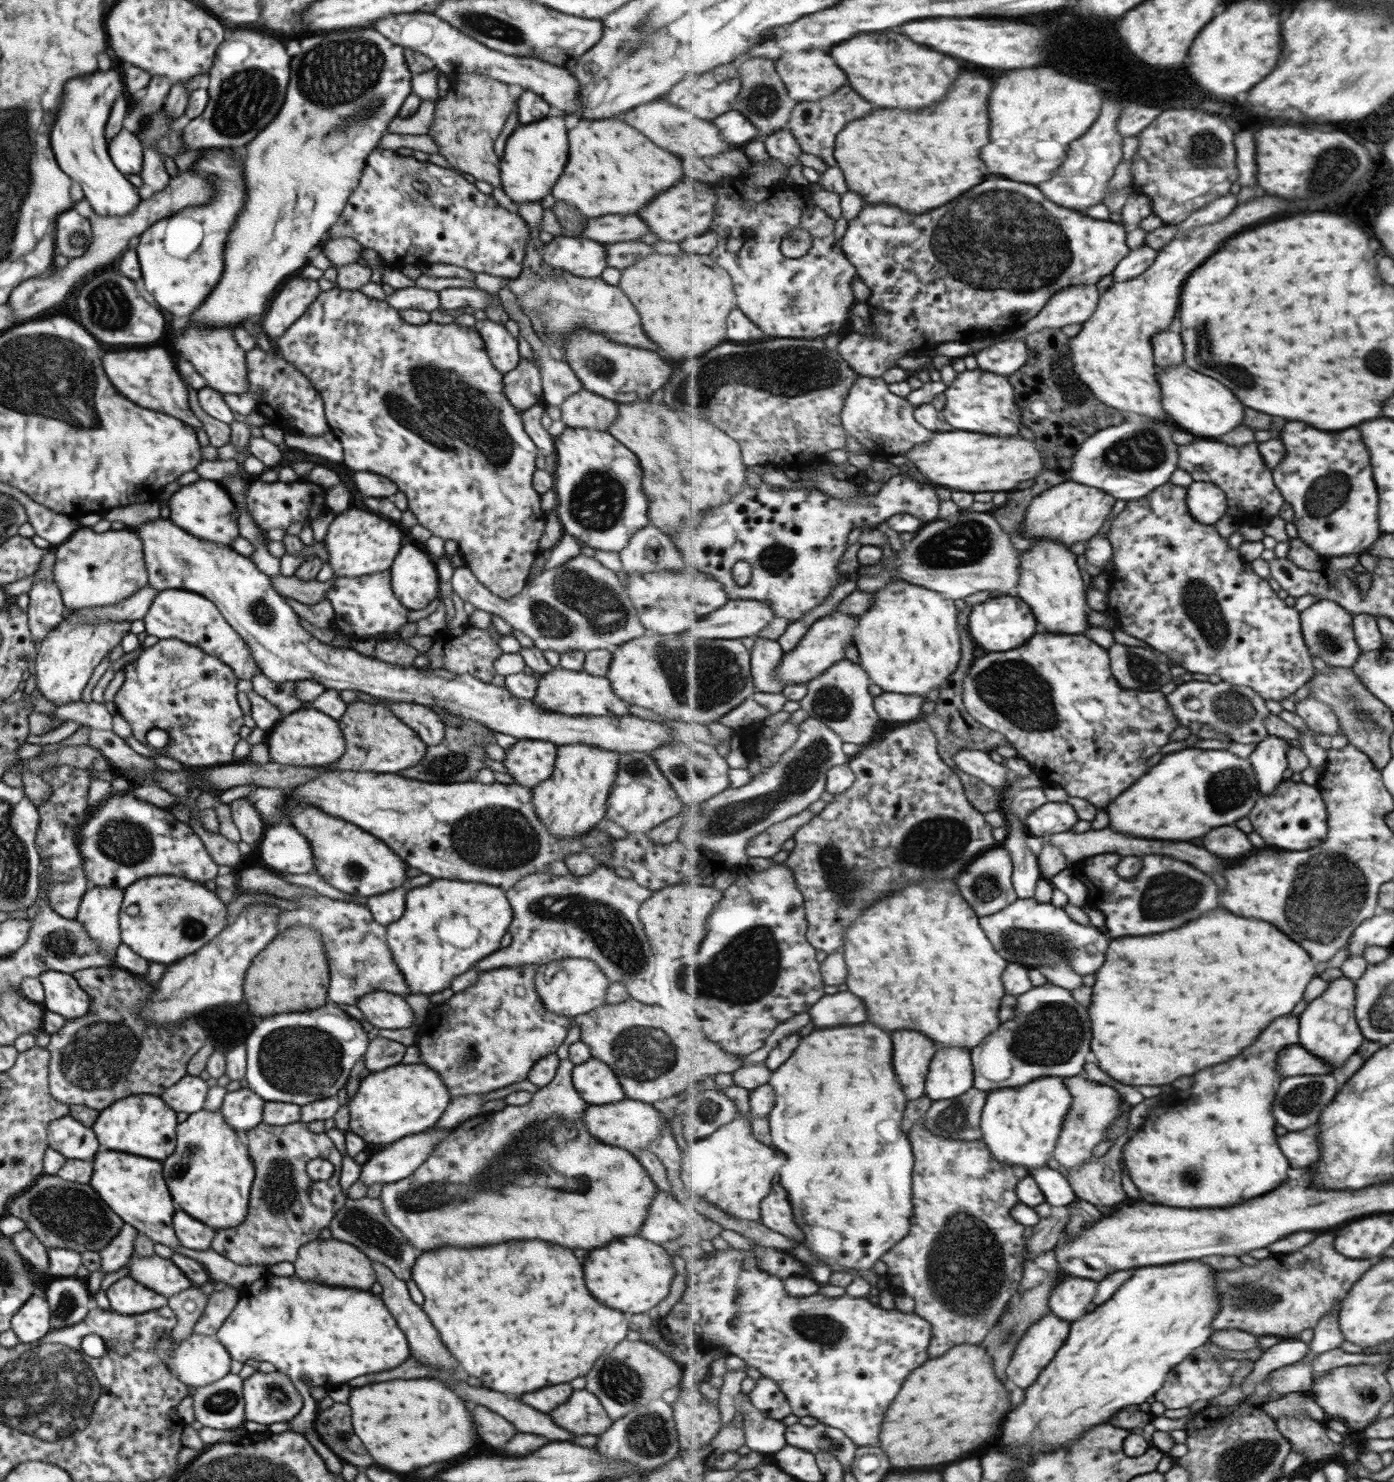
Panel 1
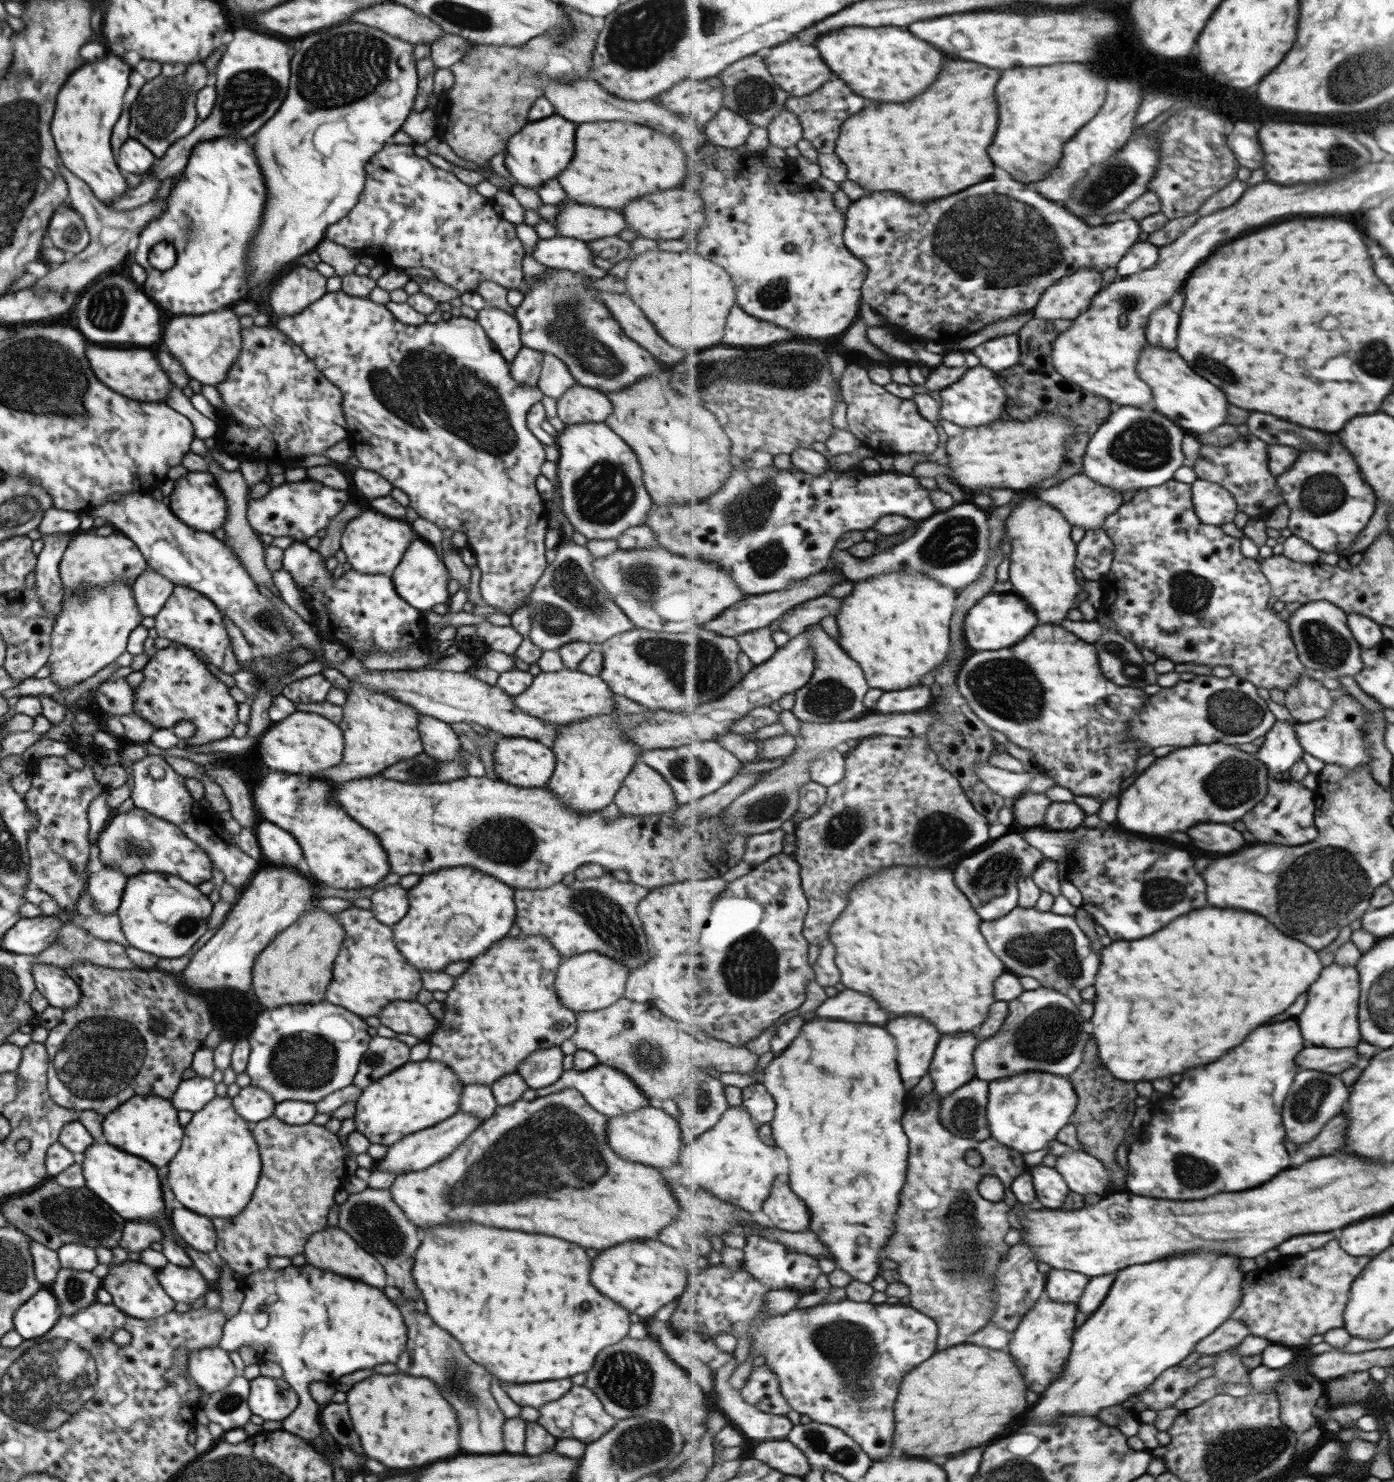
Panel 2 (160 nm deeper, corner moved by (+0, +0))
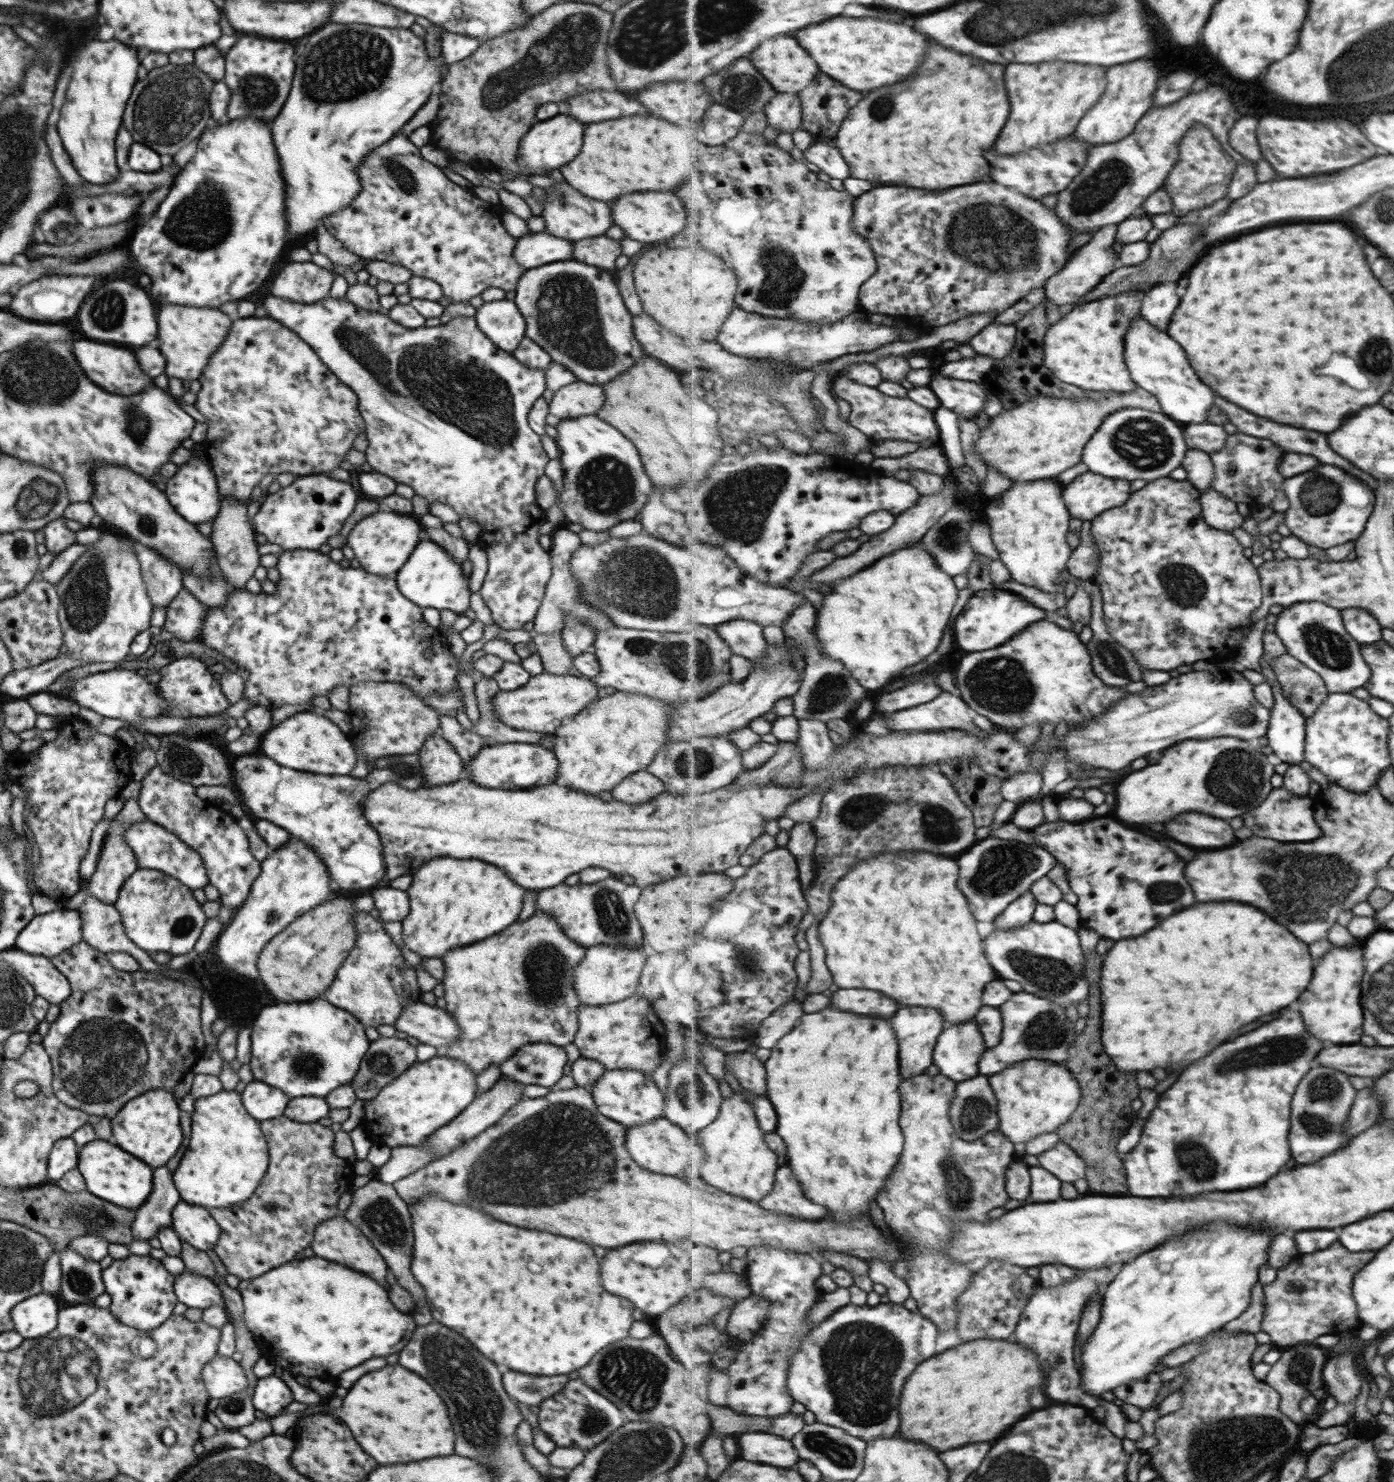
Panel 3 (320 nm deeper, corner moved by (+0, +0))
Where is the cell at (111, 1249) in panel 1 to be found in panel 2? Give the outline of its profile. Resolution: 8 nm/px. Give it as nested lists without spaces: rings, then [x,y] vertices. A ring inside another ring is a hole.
[[[125,1221],[122,1226],[118,1246],[127,1252],[145,1250],[152,1242],[163,1239],[160,1228],[155,1223],[147,1221]]]

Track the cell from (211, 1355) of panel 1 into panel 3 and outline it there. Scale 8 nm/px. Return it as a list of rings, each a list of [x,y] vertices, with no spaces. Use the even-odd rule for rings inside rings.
[[[215,1355],[203,1365],[201,1378],[209,1398],[223,1398],[247,1388],[247,1378],[238,1362]]]

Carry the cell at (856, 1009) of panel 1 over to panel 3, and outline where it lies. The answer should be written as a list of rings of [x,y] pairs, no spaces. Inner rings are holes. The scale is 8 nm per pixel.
[[[841,988],[833,1004],[843,1012],[855,1012],[855,1014],[869,1014],[869,1016],[883,1016],[893,1018],[899,1010],[899,1004],[885,996],[883,992],[863,990],[863,988]]]

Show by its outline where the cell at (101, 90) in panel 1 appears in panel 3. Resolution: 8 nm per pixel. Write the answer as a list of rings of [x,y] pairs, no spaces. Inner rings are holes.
[[[83,40],[75,48],[75,54],[71,60],[71,76],[69,76],[69,84],[65,90],[63,106],[59,109],[56,129],[73,168],[83,181],[90,184],[105,186],[105,184],[111,184],[117,180],[119,171],[115,168],[113,142],[115,142],[117,128],[121,126],[121,114],[123,114],[126,102],[131,96],[131,88],[135,84],[135,76],[137,76],[137,68],[139,68],[135,54],[137,54],[135,48],[127,48],[117,40],[107,40],[107,42]]]

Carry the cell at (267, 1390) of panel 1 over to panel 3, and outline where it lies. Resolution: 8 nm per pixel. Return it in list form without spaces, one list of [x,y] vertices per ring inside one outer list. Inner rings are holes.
[[[274,1374],[257,1379],[253,1389],[253,1395],[251,1395],[250,1399],[253,1408],[260,1410],[266,1416],[271,1418],[282,1414],[282,1409],[287,1408],[287,1406],[289,1406],[289,1404],[294,1400],[289,1387]]]

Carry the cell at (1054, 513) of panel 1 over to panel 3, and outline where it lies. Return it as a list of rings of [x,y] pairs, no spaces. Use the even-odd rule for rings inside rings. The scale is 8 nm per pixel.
[[[1089,470],[1065,485],[1063,491],[1063,498],[1066,500],[1072,516],[1079,518],[1081,521],[1089,520],[1091,522],[1102,512],[1123,506],[1131,495],[1130,480],[1105,478],[1105,476],[1095,474]]]

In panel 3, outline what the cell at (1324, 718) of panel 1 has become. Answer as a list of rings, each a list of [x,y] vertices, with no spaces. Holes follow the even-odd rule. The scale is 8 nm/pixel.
[[[1289,653],[1279,656],[1273,662],[1272,670],[1285,696],[1305,718],[1311,718],[1330,694],[1324,679]]]

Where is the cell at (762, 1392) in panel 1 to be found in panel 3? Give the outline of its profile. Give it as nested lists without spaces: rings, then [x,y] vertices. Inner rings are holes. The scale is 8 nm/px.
[[[771,1245],[755,1246],[746,1253],[748,1262],[745,1273],[752,1292],[770,1300],[768,1319],[765,1326],[759,1330],[753,1340],[740,1344],[738,1353],[730,1368],[725,1370],[729,1378],[729,1386],[726,1398],[726,1409],[757,1417],[779,1417],[791,1413],[795,1399],[788,1387],[790,1378],[790,1366],[793,1355],[800,1349],[804,1338],[814,1329],[813,1324],[807,1320],[809,1310],[819,1302],[823,1292],[817,1287],[817,1280],[823,1276],[822,1263],[809,1254],[789,1252],[775,1248]]]

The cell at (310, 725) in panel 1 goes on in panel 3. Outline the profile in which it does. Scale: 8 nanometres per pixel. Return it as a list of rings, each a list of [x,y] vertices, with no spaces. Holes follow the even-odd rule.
[[[301,712],[289,716],[281,721],[279,726],[271,728],[261,738],[263,748],[259,743],[258,753],[273,758],[277,764],[301,770],[301,772],[313,772],[313,774],[339,774],[347,775],[355,766],[355,752],[351,748],[349,736],[345,738],[335,724],[317,713]]]

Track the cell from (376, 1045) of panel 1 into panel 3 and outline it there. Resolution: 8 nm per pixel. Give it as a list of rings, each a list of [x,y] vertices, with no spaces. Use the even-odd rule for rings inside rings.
[[[378,1038],[369,1043],[349,1083],[356,1098],[365,1102],[415,1062],[415,1047],[405,1039]]]

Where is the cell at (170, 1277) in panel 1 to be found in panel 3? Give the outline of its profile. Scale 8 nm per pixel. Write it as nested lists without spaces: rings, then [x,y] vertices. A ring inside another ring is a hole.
[[[182,1272],[174,1275],[173,1292],[176,1300],[187,1308],[209,1308],[215,1304],[223,1305],[223,1295],[219,1287],[209,1278]]]

